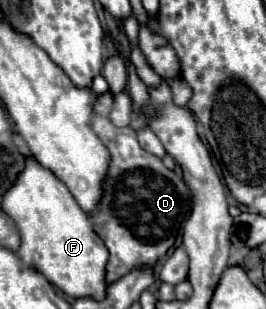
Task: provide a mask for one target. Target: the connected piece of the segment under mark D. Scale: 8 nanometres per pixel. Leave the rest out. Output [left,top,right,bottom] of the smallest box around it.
[89,92,191,284]

